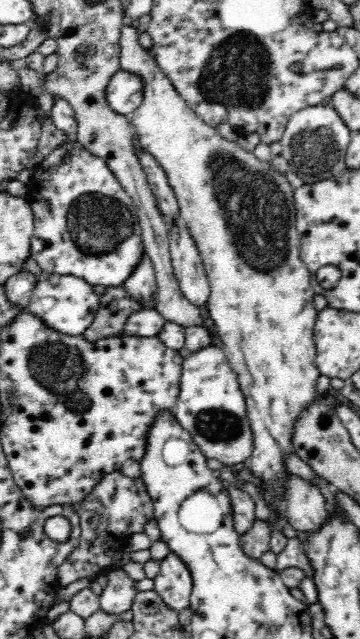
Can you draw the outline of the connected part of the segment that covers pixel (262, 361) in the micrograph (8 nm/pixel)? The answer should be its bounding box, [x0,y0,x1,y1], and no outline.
[120,24,320,495]

